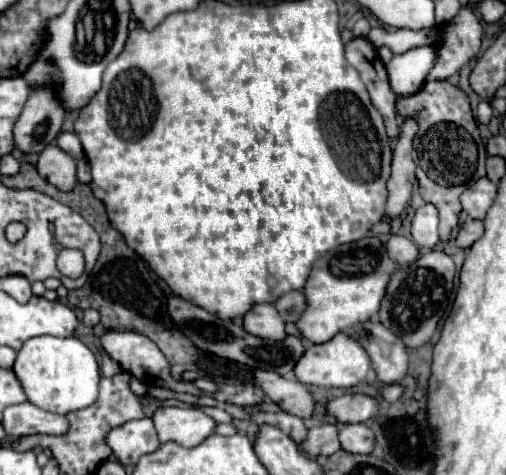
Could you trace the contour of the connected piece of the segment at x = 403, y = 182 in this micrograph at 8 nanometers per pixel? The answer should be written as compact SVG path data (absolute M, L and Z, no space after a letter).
M407 117L401 125L401 133L397 137L397 145L393 151L393 167L391 167L391 179L387 181L387 219L395 219L407 201L411 199L413 183L417 181L415 177L415 163L411 159L411 147L413 147L413 137L419 131L417 119Z

